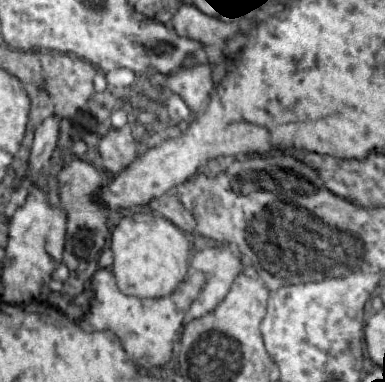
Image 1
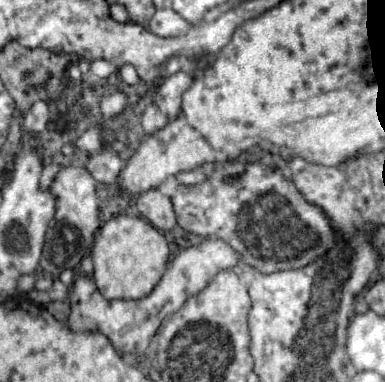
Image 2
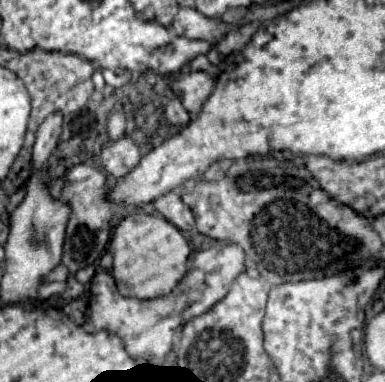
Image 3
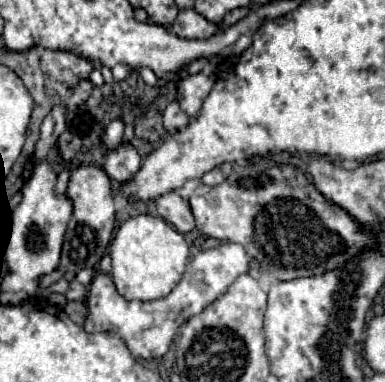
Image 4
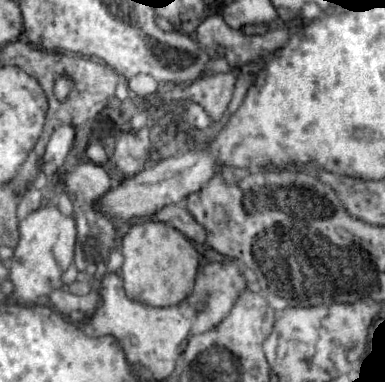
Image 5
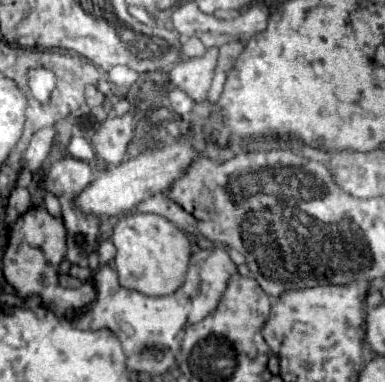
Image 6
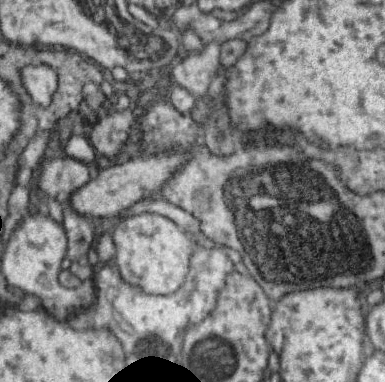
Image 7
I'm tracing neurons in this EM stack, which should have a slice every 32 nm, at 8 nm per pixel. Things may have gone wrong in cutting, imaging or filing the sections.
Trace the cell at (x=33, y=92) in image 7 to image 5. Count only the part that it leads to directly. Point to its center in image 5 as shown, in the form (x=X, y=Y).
(x=63, y=85)

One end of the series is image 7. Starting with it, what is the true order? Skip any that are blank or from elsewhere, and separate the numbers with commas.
7, 6, 5, 1, 3, 4, 2

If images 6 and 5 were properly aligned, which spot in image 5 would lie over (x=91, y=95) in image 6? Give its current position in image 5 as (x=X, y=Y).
(x=111, y=101)

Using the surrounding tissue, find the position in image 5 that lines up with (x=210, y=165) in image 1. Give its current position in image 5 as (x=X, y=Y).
(x=225, y=179)

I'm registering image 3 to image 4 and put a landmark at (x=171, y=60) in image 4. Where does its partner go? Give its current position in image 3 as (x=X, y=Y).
(x=171, y=60)

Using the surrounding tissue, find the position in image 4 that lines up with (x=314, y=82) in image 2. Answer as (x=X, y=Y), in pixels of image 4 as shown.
(x=334, y=86)

